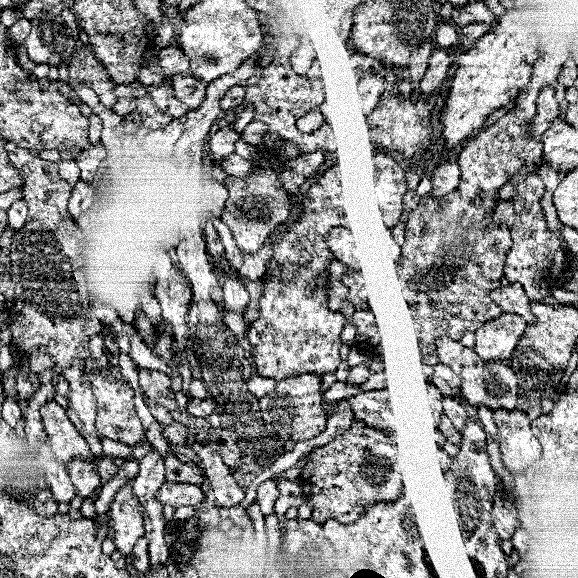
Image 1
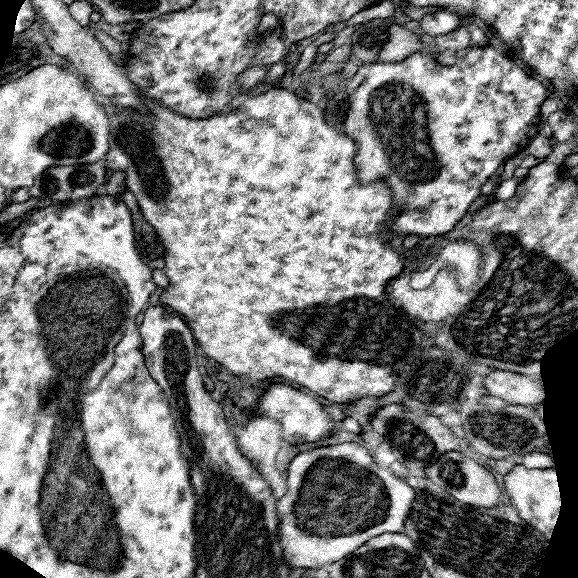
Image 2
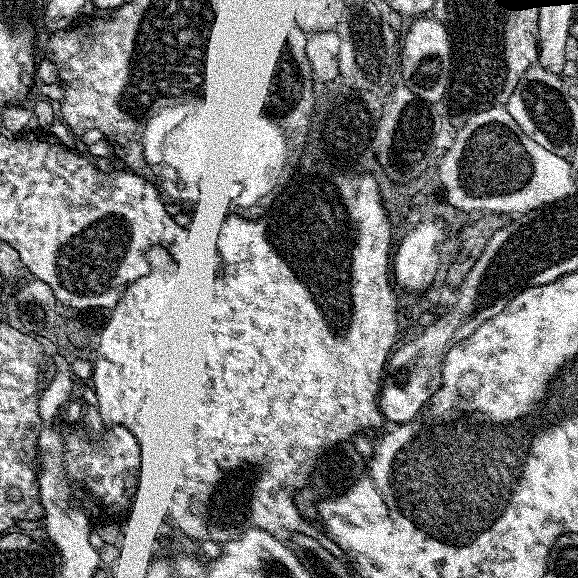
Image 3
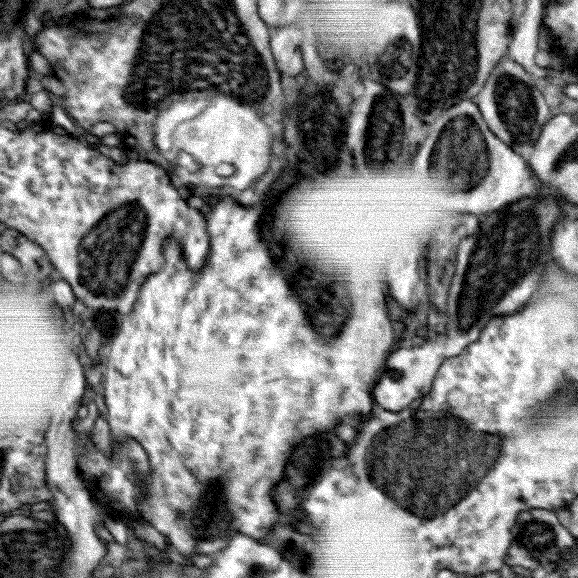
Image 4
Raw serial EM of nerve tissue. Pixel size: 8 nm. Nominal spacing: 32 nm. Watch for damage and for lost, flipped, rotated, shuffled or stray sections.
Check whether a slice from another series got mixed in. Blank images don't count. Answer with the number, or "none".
1

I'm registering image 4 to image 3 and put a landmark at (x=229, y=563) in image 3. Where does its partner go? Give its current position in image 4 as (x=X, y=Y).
(x=213, y=572)

